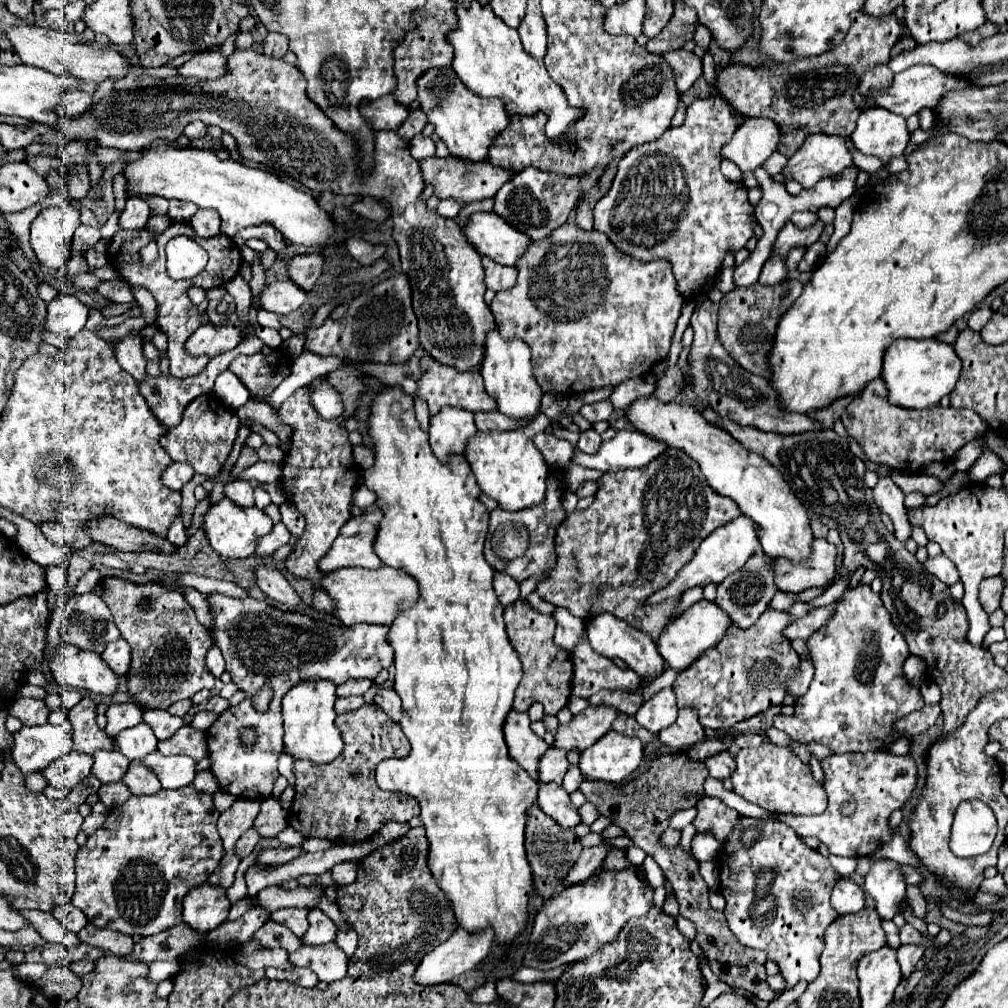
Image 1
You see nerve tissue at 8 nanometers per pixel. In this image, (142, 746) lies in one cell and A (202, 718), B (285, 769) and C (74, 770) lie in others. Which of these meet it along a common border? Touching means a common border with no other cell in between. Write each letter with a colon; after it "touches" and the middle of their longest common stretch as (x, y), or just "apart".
A: apart
B: apart
C: apart

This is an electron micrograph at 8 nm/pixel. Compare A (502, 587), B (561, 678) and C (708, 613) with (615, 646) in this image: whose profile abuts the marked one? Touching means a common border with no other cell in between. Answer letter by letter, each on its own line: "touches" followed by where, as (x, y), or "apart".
A: apart
B: apart
C: touches (660, 655)

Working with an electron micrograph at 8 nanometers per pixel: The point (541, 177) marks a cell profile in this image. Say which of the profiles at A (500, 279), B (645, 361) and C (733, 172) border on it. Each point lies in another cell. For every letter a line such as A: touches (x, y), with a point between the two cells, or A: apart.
A: apart
B: touches (550, 233)
C: apart

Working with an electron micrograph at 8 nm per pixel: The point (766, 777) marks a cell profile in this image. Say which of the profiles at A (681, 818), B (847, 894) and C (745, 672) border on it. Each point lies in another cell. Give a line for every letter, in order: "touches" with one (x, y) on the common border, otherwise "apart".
A: apart
B: apart
C: apart

